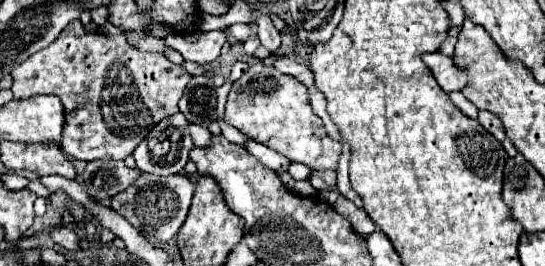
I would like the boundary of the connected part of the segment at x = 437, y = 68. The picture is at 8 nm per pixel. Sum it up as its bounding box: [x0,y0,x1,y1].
[423,51,467,93]

